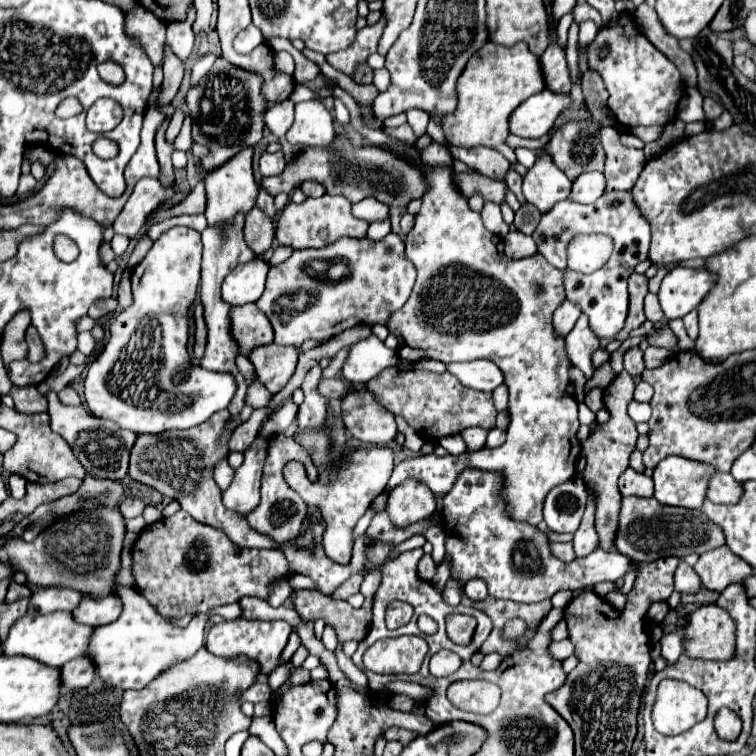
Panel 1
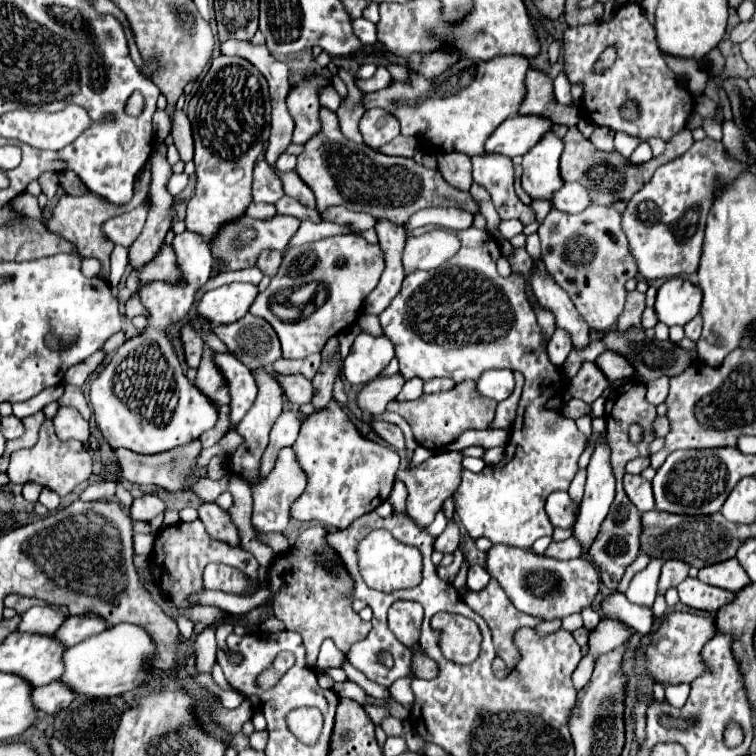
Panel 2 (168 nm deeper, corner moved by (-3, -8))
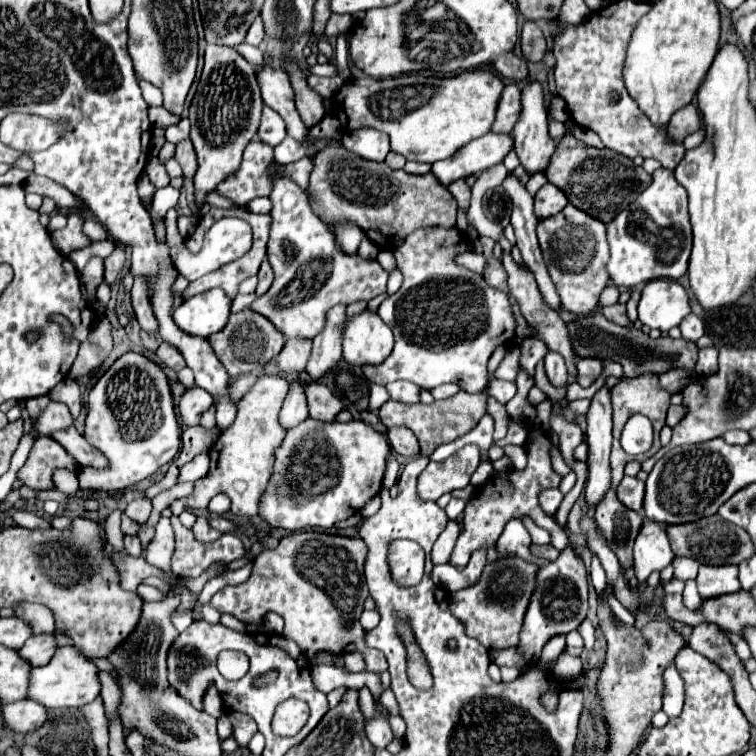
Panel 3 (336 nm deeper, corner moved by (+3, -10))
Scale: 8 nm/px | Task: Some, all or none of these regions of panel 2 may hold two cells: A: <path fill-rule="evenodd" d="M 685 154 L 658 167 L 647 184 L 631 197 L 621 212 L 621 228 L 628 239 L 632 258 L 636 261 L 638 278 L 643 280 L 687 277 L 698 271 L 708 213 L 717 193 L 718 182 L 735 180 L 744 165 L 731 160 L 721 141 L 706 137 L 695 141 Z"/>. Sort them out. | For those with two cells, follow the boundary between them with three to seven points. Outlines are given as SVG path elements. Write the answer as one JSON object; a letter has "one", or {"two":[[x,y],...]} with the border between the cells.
{"A":"one"}

